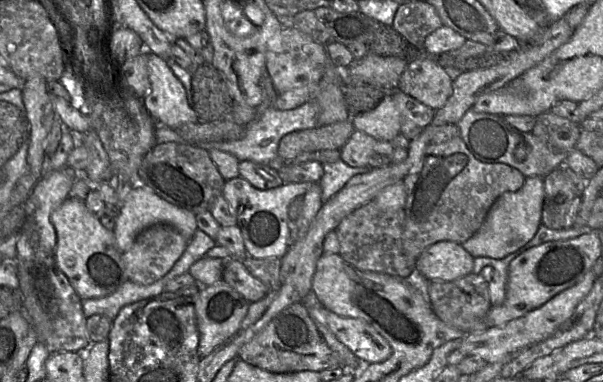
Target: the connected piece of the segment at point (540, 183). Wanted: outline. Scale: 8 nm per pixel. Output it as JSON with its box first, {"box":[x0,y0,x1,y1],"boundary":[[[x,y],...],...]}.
{"box":[463,177,544,259],"boundary":[[[526,177],[522,187],[514,192],[501,195],[488,211],[479,230],[463,244],[463,248],[473,257],[502,259],[527,244],[542,224],[544,202],[544,177]]]}

